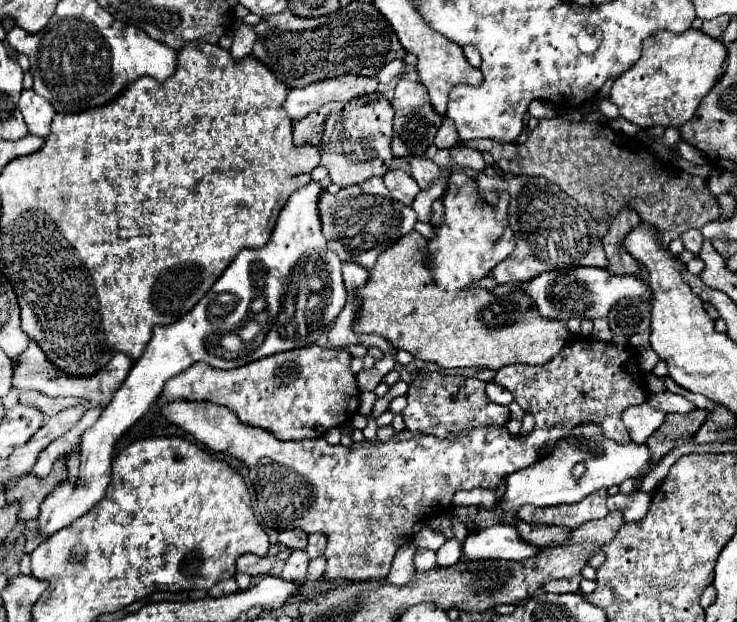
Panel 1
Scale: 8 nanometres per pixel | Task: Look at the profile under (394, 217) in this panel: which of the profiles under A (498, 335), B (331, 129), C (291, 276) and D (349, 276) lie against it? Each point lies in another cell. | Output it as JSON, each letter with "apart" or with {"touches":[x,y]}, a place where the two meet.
{"A":{"touches":[389,247]},"B":{"touches":[361,181]},"C":{"touches":[322,232]},"D":{"touches":[357,265]}}

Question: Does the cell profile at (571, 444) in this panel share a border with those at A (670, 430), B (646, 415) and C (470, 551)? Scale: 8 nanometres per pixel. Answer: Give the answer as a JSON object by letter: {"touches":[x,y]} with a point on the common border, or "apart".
{"A":{"touches":[651,451]},"B":{"touches":[636,442]},"C":{"touches":[487,527]}}

